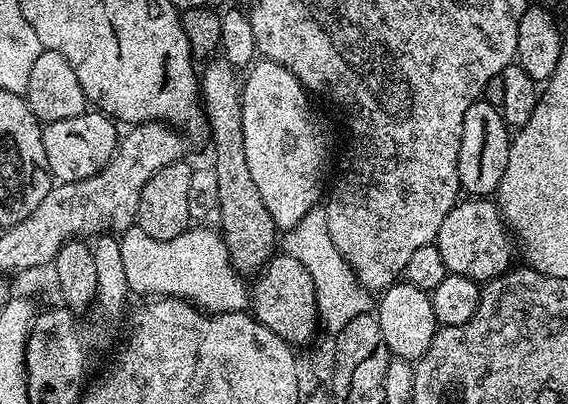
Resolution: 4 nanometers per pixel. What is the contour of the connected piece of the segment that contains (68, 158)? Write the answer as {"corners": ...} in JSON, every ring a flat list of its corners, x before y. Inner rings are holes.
{"corners":[[86,112,79,116,71,116,71,120,44,123,41,135,50,174,58,183,74,182,87,180,87,176,95,176,109,163,111,156,117,151,119,126,107,114]]}

